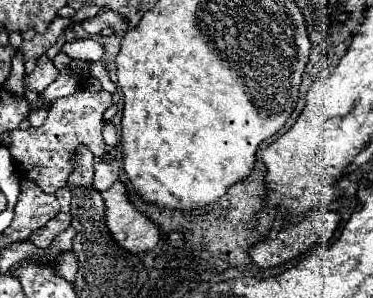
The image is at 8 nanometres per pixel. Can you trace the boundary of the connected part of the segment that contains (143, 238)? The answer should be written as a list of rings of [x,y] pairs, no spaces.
[[[122,181],[104,191],[102,199],[106,203],[106,225],[124,249],[132,253],[154,249],[158,243],[158,225],[136,209]]]

